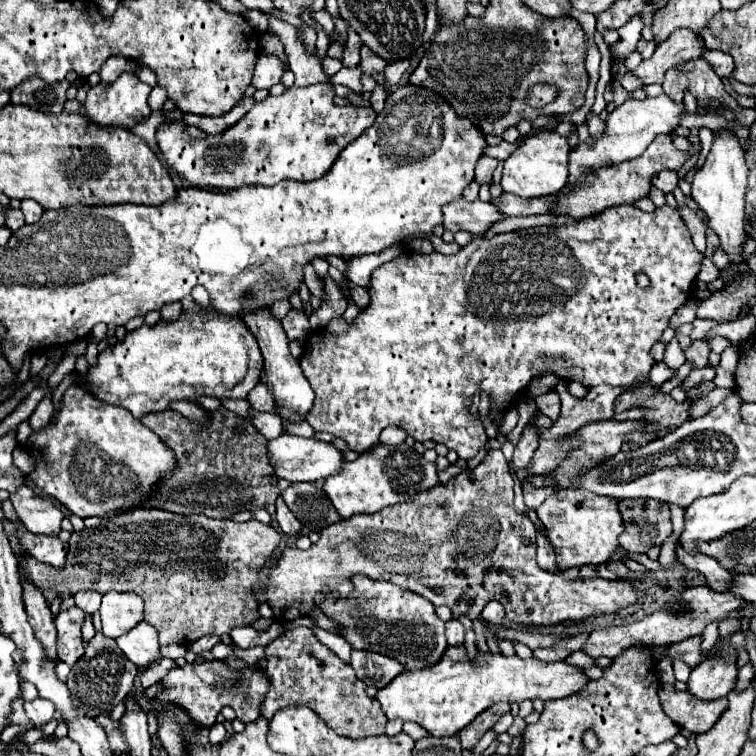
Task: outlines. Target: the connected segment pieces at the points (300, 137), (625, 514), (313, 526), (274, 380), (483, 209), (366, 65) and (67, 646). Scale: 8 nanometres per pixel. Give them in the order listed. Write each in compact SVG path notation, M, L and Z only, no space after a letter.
M316 83L310 87L290 87L280 97L268 95L236 125L202 139L188 135L188 125L182 119L166 121L158 127L156 141L164 161L190 185L236 191L244 185L276 185L284 179L310 181L322 177L338 153L362 135L374 119L372 107L338 107L334 103L334 85Z
M624 499L618 501L618 511L624 521L618 543L630 553L646 553L672 535L668 503L658 503L656 499Z
M292 483L282 491L282 499L308 531L320 531L340 521L326 493L314 483Z
M256 309L252 313L244 313L244 323L248 325L248 329L252 331L252 335L258 341L258 347L264 355L264 371L260 375L260 383L264 383L276 401L276 413L286 421L286 423L300 423L306 421L306 415L312 407L314 401L314 391L308 383L308 379L302 375L302 369L298 365L298 361L290 355L288 351L288 337L282 331L282 325L270 315L270 309Z
M458 199L454 203L448 203L442 211L444 211L442 225L446 231L452 231L452 233L470 231L476 235L484 235L484 231L490 229L490 225L504 219L498 207L494 207L492 203L484 203L480 199L474 203Z
M366 45L360 47L360 69L364 73L370 73L376 79L376 83L380 83L380 85L386 87L384 77L382 77L384 67L386 67L386 61L382 61L378 55L374 55Z
M72 607L66 613L56 617L58 629L58 659L68 663L70 667L84 655L82 645L82 623L86 613L80 607Z

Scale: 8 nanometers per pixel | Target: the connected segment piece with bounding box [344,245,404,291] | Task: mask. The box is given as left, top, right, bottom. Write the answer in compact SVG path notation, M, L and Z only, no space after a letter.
M394 245L394 247L388 247L386 251L380 251L380 253L374 253L374 255L364 255L364 257L358 257L358 259L350 259L348 269L346 269L344 275L354 285L360 285L366 291L370 291L370 275L372 275L372 271L378 269L380 265L384 265L384 263L390 263L390 259L396 259L402 253L404 253L404 247Z

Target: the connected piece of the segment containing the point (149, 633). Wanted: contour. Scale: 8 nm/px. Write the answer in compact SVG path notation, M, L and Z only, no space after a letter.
M146 621L138 623L138 627L132 627L126 635L120 635L116 643L122 649L122 653L138 667L148 667L162 657L158 631Z

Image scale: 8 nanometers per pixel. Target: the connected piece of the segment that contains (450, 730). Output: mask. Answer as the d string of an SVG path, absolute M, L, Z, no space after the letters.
M448 647L446 655L434 667L404 671L398 679L390 681L384 689L378 689L376 699L384 715L394 721L414 721L424 727L434 737L456 735L466 727L478 713L488 709L494 703L524 701L524 699L562 699L570 697L590 683L582 667L568 665L566 661L544 663L536 657L504 657L504 655L478 655L478 663L472 663L466 657L464 647Z

